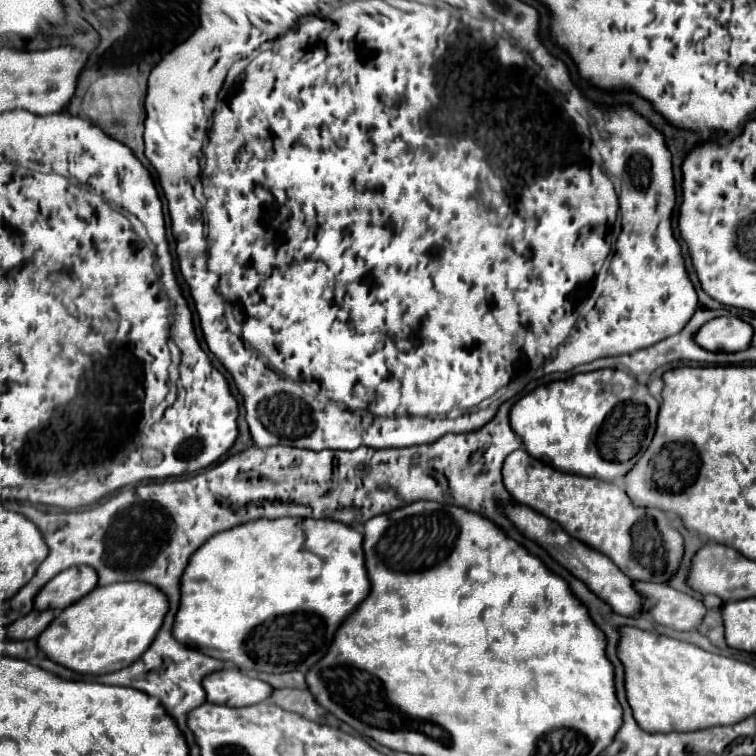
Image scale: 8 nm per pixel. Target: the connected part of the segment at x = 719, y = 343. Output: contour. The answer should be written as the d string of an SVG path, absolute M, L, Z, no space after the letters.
M717 317L695 333L695 343L707 351L743 351L751 343L751 335L749 323L737 317Z

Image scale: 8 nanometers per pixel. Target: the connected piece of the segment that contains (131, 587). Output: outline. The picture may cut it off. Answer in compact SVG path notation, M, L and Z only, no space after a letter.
M113 583L97 587L71 607L63 609L37 637L37 647L55 663L77 673L115 673L129 667L153 643L167 613L167 599L147 583Z

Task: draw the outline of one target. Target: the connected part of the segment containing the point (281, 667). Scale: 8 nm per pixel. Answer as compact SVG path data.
M255 519L207 539L191 559L181 579L181 605L173 637L205 655L229 661L241 671L287 673L315 665L331 645L339 625L369 595L363 559L363 535L349 525L329 519Z

